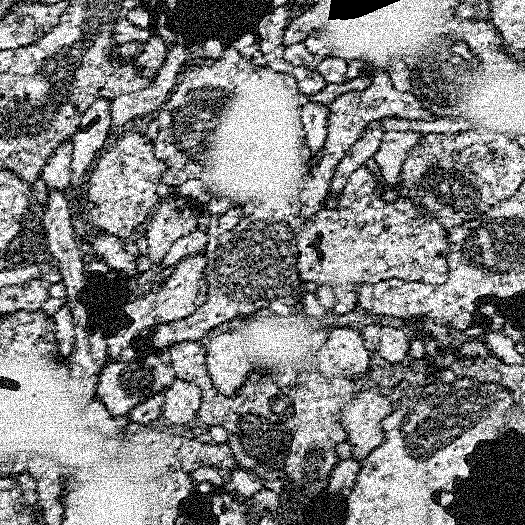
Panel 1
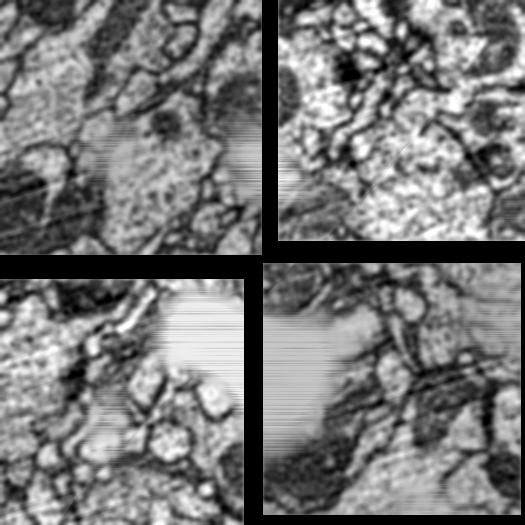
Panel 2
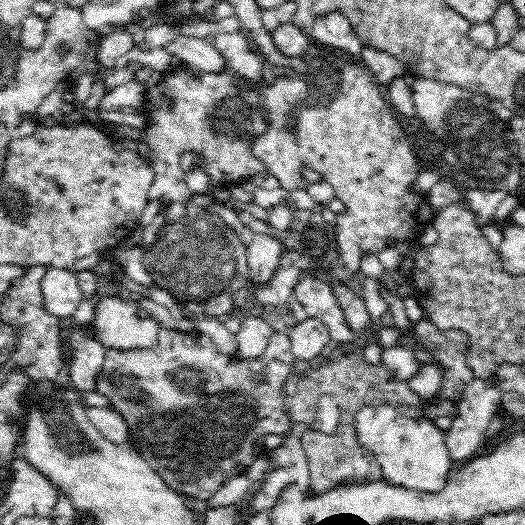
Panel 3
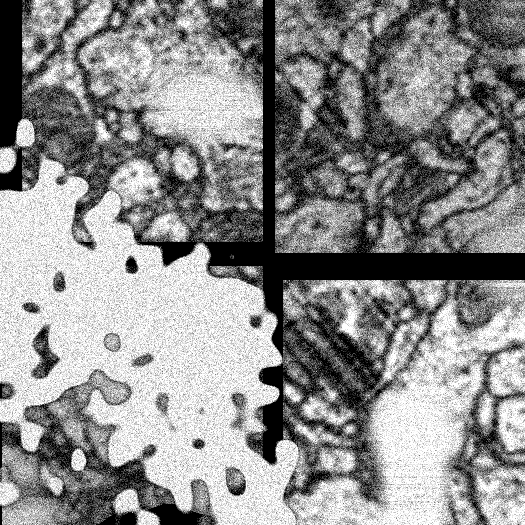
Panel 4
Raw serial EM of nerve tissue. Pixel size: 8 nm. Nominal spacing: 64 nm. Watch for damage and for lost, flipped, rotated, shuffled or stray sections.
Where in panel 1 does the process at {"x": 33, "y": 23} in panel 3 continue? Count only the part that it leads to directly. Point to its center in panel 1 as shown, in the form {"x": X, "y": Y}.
{"x": 397, "y": 70}

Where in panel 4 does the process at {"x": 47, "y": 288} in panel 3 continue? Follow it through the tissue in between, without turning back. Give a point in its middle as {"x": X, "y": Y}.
{"x": 186, "y": 166}

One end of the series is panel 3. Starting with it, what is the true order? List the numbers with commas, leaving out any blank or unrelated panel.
3, 2, 4, 1

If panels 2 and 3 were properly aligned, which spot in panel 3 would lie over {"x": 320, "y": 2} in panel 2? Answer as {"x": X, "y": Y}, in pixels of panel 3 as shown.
{"x": 163, "y": 34}

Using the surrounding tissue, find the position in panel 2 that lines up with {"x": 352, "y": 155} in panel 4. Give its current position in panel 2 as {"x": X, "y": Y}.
{"x": 90, "y": 249}

